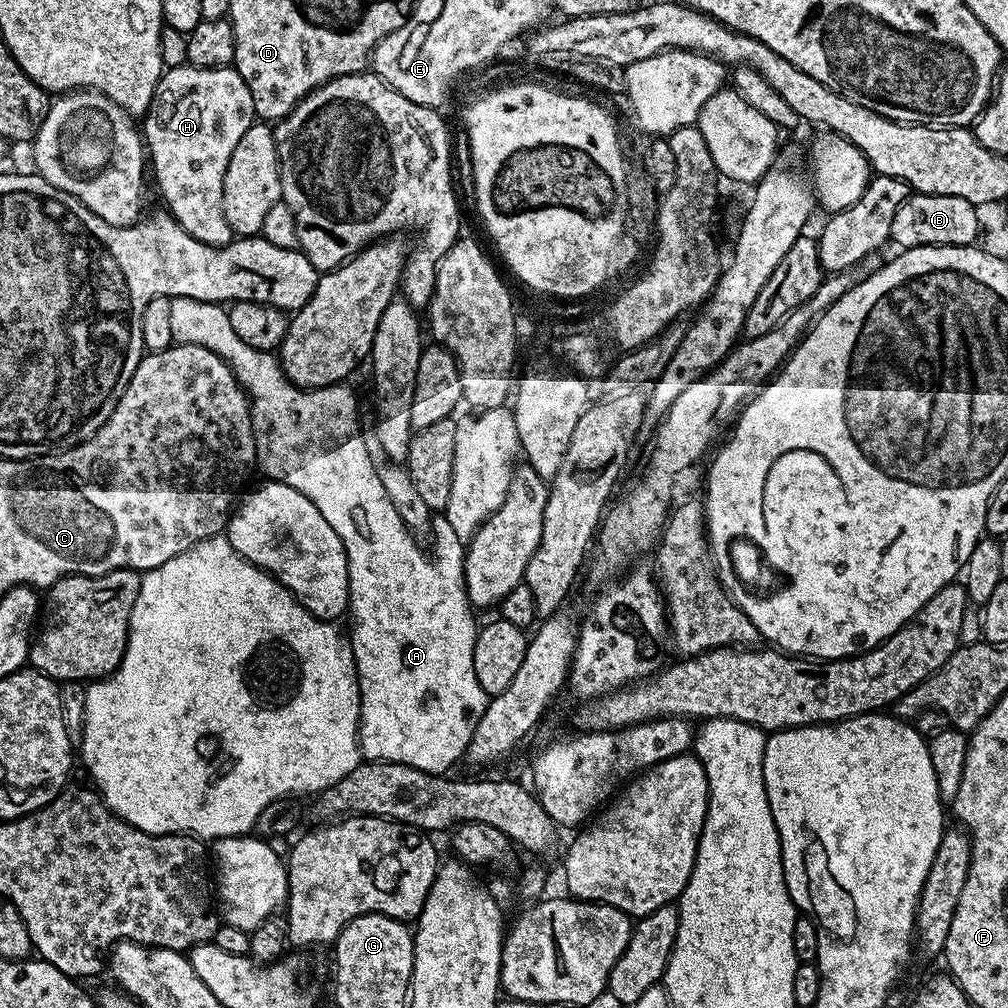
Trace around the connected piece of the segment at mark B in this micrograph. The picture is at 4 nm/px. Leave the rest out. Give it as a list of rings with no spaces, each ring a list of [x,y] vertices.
[[[912,194],[898,210],[898,214],[894,214],[891,243],[900,244],[901,249],[963,244],[972,246],[977,243],[981,232],[976,205],[966,202],[966,198]]]

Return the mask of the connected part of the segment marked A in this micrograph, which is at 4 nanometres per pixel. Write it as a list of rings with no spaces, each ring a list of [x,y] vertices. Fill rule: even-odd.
[[[177,296],[171,301],[172,305],[167,305],[166,311],[170,314],[171,329],[173,330],[173,341],[181,344],[197,344],[206,350],[222,357],[236,376],[236,381],[241,388],[248,393],[248,399],[252,406],[252,415],[255,423],[268,424],[268,433],[257,435],[256,450],[259,459],[264,464],[265,477],[268,480],[277,480],[286,486],[294,486],[334,526],[334,534],[342,542],[346,550],[348,559],[348,603],[350,605],[350,617],[352,616],[352,632],[350,631],[350,643],[352,645],[352,660],[356,664],[356,681],[360,684],[360,754],[365,761],[370,760],[389,760],[395,764],[405,764],[414,766],[423,772],[435,772],[437,774],[451,773],[451,768],[459,760],[465,759],[468,751],[468,743],[486,710],[490,697],[478,686],[478,678],[474,678],[474,642],[478,631],[478,623],[472,615],[474,609],[468,602],[468,587],[464,585],[464,553],[466,551],[465,541],[454,534],[450,522],[442,514],[437,515],[432,521],[432,539],[436,557],[428,560],[428,556],[423,547],[416,543],[416,539],[406,530],[402,518],[398,518],[398,510],[394,510],[394,502],[386,494],[386,490],[380,481],[377,461],[372,461],[372,456],[368,453],[368,448],[364,445],[364,440],[356,436],[356,396],[347,388],[348,384],[341,382],[328,385],[325,388],[300,388],[288,380],[286,374],[280,367],[279,359],[272,352],[254,350],[254,346],[246,346],[238,334],[234,334],[234,326],[230,326],[230,318],[227,311],[220,304],[212,304],[209,300],[195,300],[189,296]]]

